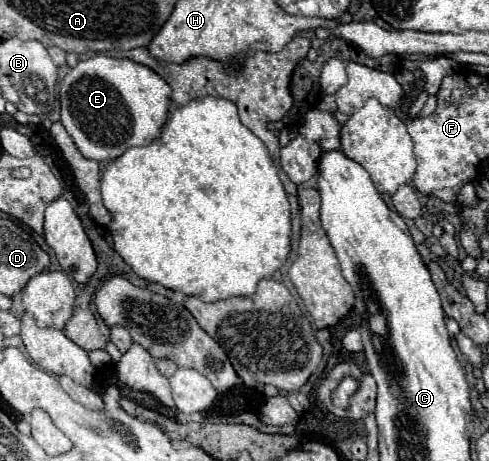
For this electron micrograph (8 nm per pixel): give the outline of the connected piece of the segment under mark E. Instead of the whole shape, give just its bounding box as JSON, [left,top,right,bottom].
[59,55,171,161]

